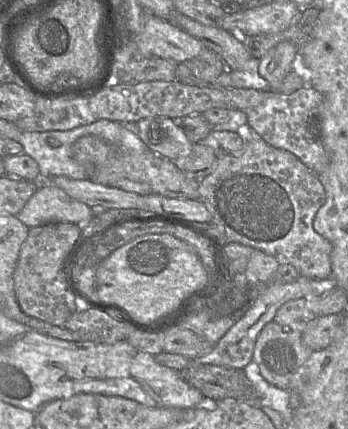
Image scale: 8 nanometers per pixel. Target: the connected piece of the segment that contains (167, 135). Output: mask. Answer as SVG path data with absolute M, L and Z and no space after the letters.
M154 116L135 123L136 134L148 148L174 161L186 159L192 151L193 143L187 138L178 120Z

